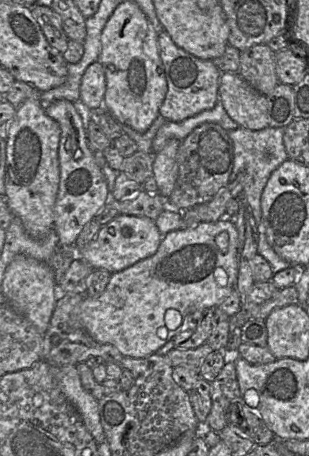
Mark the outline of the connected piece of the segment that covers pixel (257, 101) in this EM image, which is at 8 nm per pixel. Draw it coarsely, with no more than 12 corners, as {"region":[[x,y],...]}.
{"region":[[238,73],[221,74],[219,97],[250,130],[269,127],[267,96]]}

